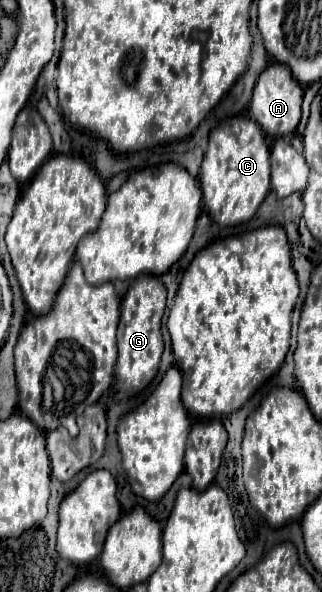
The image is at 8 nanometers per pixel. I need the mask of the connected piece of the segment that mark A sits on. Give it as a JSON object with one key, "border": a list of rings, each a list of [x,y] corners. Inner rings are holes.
{"border":[[[272,62],[264,68],[264,72],[258,76],[254,86],[254,96],[250,102],[250,116],[258,120],[260,128],[268,136],[288,136],[296,130],[300,122],[300,106],[302,106],[302,86],[290,76],[290,68],[286,64]]]}

